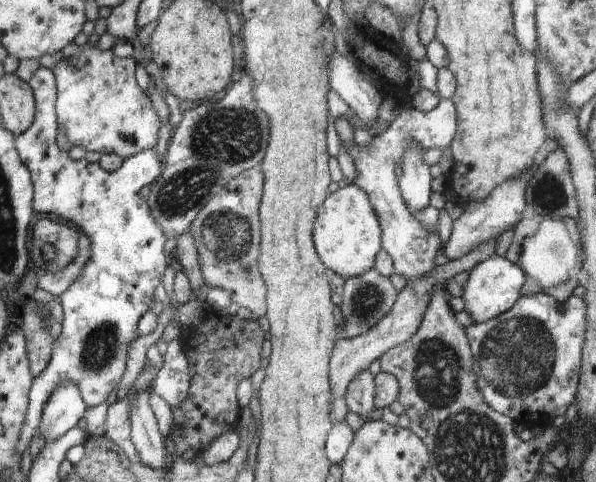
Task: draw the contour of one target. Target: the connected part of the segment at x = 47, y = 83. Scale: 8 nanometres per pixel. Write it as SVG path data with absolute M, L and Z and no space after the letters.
M41 66L28 82L33 90L36 110L29 129L19 134L18 153L23 153L23 161L27 161L27 165L31 165L31 173L35 173L35 211L53 213L78 225L77 229L82 234L87 234L90 239L90 258L83 266L81 275L56 299L60 301L64 311L61 334L53 342L49 361L35 378L34 387L29 393L30 405L26 411L26 423L23 424L22 436L19 436L18 441L20 459L30 447L30 441L37 435L37 429L41 427L42 413L49 396L67 380L79 388L88 407L99 405L106 399L123 375L127 348L139 337L136 335L137 322L147 309L151 309L153 291L161 283L161 275L167 267L163 255L165 234L159 225L155 225L154 216L150 213L147 203L141 199L139 205L141 187L153 184L162 173L161 154L156 147L145 150L124 159L121 167L112 172L104 170L99 162L89 163L87 159L71 161L67 153L59 151L55 141L58 118L55 117L55 93L58 93L55 91L55 78L52 70Z

